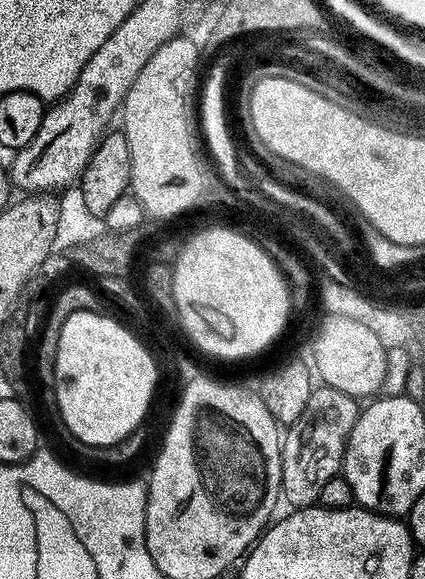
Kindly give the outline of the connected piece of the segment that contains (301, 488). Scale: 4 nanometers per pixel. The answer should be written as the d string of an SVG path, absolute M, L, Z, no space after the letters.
M327 386L313 387L310 402L306 402L306 410L302 410L302 418L295 420L287 429L280 445L280 490L285 505L292 504L288 506L296 510L313 507L324 487L335 476L337 479L341 475L346 442L361 411L357 397Z

